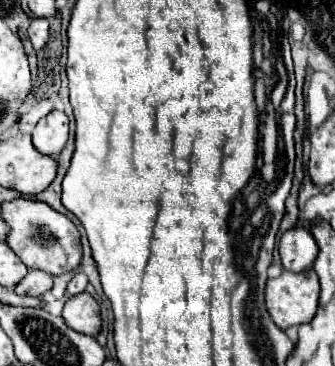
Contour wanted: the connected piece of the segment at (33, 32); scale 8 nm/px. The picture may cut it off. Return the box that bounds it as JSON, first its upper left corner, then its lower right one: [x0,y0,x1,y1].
[28,18,50,52]

